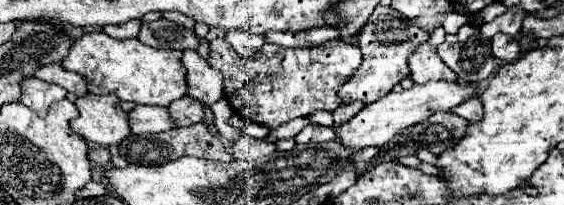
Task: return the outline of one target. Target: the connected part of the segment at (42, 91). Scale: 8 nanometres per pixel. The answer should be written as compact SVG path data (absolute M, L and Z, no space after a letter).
M25 79L21 83L21 103L27 105L31 111L35 111L39 117L47 115L51 103L65 99L67 91L59 85L51 85L39 79Z

